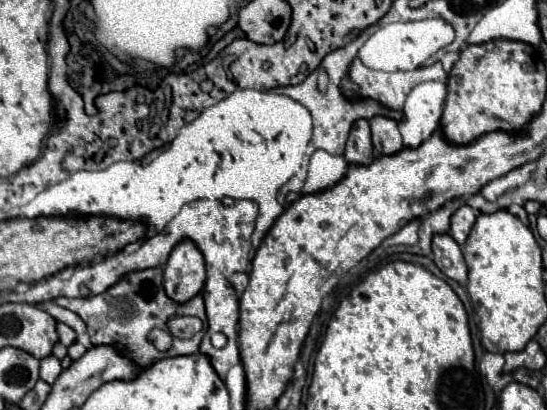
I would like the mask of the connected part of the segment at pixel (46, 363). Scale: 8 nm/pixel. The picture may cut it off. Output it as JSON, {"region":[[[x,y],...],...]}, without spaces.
{"region":[[[48,355],[40,361],[40,377],[46,381],[46,383],[54,383],[56,377],[60,375],[62,367],[60,367],[60,361],[54,357],[54,355]]]}

